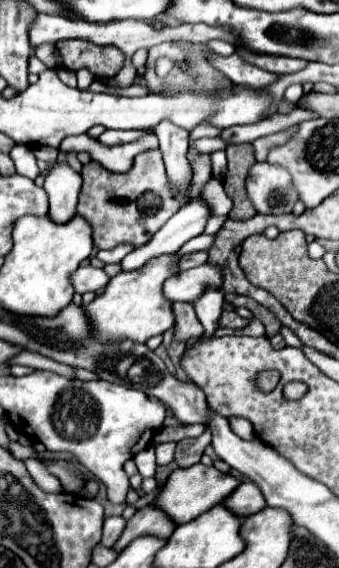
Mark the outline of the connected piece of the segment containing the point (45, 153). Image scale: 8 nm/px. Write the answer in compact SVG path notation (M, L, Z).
M43 145L43 147L37 147L37 149L33 149L33 155L35 155L37 159L45 161L47 165L53 165L53 163L57 161L57 153L59 153L59 149L57 149L57 147L49 149L47 145Z

